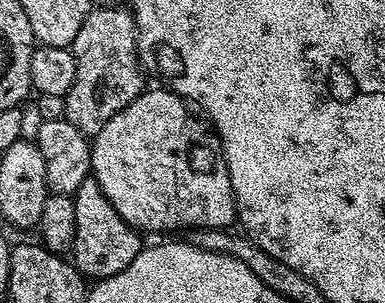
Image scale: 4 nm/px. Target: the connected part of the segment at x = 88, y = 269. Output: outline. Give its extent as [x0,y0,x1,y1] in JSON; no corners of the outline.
[70,178,145,282]

